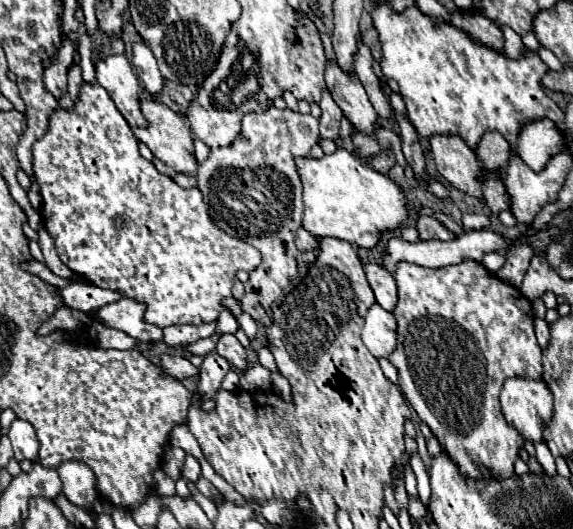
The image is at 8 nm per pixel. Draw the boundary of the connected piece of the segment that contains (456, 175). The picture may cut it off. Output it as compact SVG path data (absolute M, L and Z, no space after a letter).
M433 134L429 144L439 174L461 192L485 202L481 192L481 168L475 152L459 136Z

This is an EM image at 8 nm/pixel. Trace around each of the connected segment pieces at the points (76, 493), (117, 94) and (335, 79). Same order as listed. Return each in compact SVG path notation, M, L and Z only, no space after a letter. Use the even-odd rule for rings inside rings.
M63 462L57 472L63 482L63 494L69 502L91 508L99 498L99 490L95 490L95 472L85 462Z
M123 54L107 56L95 64L95 72L97 82L107 90L107 94L111 96L123 118L129 122L129 126L131 128L147 126L147 120L139 110L141 84L133 74L129 60Z
M329 62L325 82L335 98L335 104L343 110L343 116L349 120L353 130L371 136L379 128L379 118L355 74L347 76L337 62Z

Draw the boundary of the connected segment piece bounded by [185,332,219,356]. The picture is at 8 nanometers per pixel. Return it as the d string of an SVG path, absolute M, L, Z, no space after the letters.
M217 332L211 334L209 338L203 338L203 340L197 340L197 342L193 342L193 344L187 344L185 350L191 352L191 354L205 356L205 354L209 354L209 352L215 348L215 342L219 342L219 334L217 334Z

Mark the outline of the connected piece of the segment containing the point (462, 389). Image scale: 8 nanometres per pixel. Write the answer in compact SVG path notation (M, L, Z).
M467 260L455 266L443 266L443 268L423 268L423 266L415 266L411 262L399 262L399 266L395 268L395 280L397 280L397 288L399 288L399 302L393 310L395 320L397 320L397 348L395 352L389 356L389 362L397 368L399 374L399 388L403 392L403 396L407 398L407 402L415 408L415 412L419 414L419 418L423 422L427 422L427 426L431 428L431 432L435 434L435 438L441 442L443 450L449 454L449 458L459 466L459 472L463 476L469 478L487 478L487 476L513 476L513 462L519 456L519 446L523 446L523 436L503 418L501 412L501 404L499 404L499 392L501 386L505 384L507 378L519 376L519 378L531 378L537 380L543 374L543 366L541 366L541 348L535 340L535 332L533 332L533 306L531 302L519 292L519 288L499 280L493 272L489 272L481 262L475 260Z

